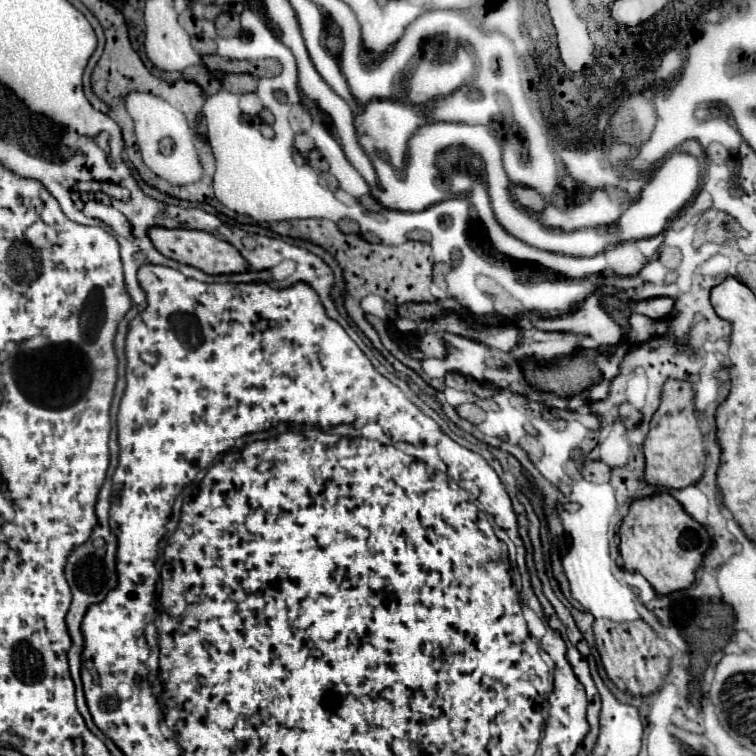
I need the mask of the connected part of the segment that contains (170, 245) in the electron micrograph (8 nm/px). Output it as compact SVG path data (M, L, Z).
M150 228L148 236L150 236L152 244L164 256L168 256L176 262L194 266L206 274L244 274L244 272L248 272L248 264L246 264L246 260L242 260L242 254L232 244L226 244L226 240L222 240L210 232L188 230L188 228L176 228L176 230Z

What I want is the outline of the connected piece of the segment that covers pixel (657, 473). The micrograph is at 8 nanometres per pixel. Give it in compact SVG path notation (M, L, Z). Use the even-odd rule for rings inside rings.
M666 380L660 396L660 406L650 420L650 432L644 440L646 468L642 480L658 488L686 488L702 478L706 452L702 446L700 422L694 410L692 384L684 380Z

